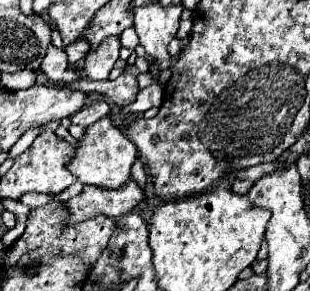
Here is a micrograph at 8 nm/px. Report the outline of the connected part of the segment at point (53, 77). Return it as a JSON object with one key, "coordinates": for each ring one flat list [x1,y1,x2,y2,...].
{"coordinates":[[49,46,45,58,43,58,43,64,41,64,41,72,47,76,47,80,51,82,73,82,73,80,79,80,79,76,75,72,71,72,67,68,67,54,63,50,57,50,55,46]]}

